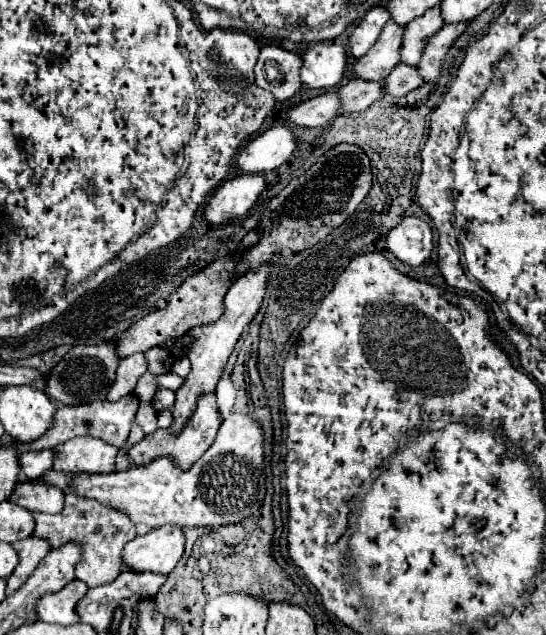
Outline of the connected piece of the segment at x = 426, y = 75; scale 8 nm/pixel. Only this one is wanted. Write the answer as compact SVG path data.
M469 22L463 24L443 24L435 36L431 36L423 48L423 56L417 64L417 72L423 78L423 82L435 82L441 76L441 64L447 56L449 46L455 42L457 36L465 32Z

